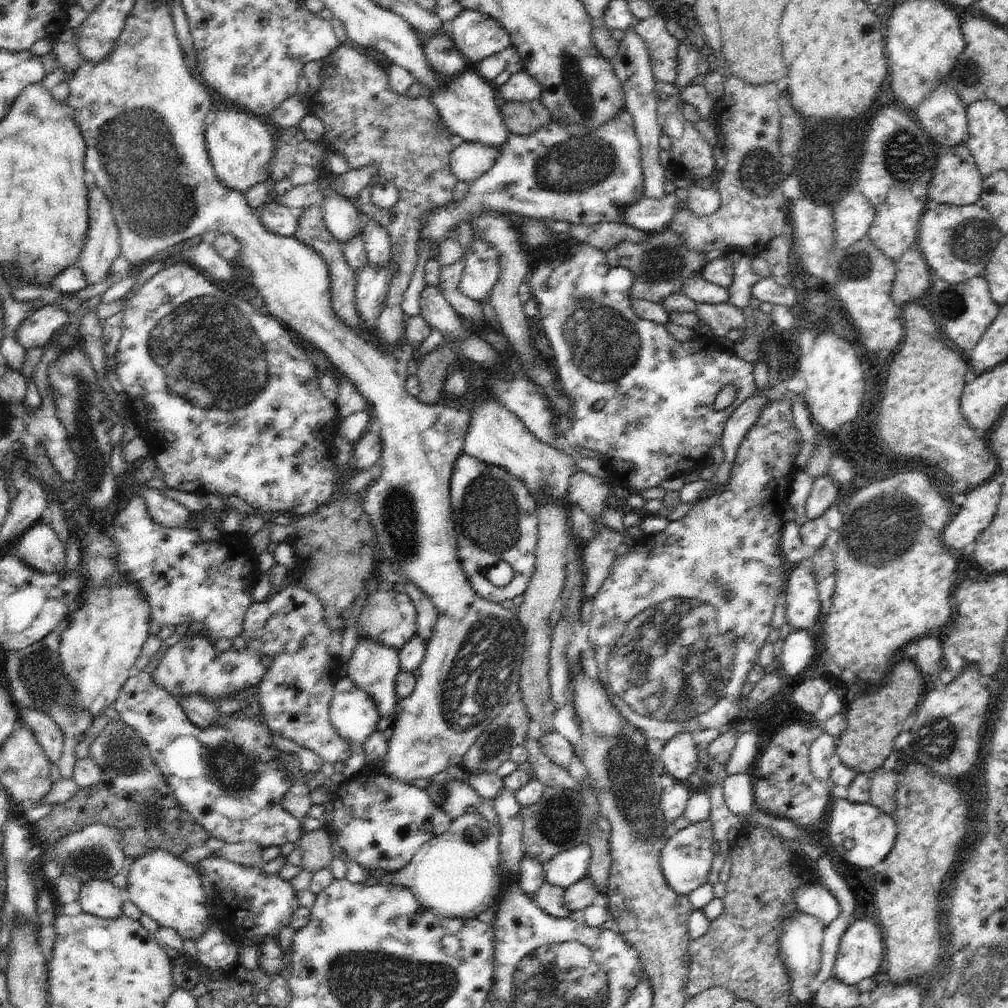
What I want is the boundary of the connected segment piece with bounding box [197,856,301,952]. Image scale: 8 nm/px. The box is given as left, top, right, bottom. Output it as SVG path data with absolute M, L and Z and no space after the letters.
M213 856L199 860L197 868L215 890L215 916L219 926L223 926L223 930L239 942L239 948L251 944L259 952L263 940L277 940L281 930L291 926L293 912L301 908L291 882L283 880L279 874L267 874L263 866L243 866L223 856Z

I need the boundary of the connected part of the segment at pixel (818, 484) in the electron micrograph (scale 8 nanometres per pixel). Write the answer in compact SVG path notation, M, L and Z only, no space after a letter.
M829 476L815 478L811 484L809 498L805 502L805 518L811 522L811 520L823 516L827 506L831 506L835 502L837 492L839 492L839 486L833 478L829 478Z

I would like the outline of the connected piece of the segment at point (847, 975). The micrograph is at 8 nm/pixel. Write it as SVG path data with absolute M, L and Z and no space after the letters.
M865 918L851 922L841 936L831 976L857 986L863 978L873 978L883 966L883 936L879 926Z

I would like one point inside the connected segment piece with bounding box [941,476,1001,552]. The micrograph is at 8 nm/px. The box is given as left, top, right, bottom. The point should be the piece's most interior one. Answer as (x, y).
(978, 510)

